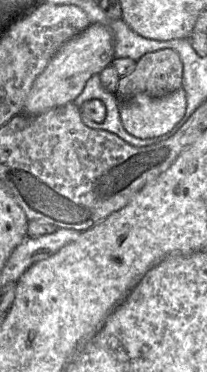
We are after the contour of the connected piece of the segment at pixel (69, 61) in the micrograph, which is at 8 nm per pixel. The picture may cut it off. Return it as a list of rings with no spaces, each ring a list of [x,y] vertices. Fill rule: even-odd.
[[[90,24],[83,32],[65,42],[50,60],[44,71],[34,80],[22,113],[39,115],[72,103],[83,91],[92,75],[100,74],[114,60],[114,40],[104,25]]]

